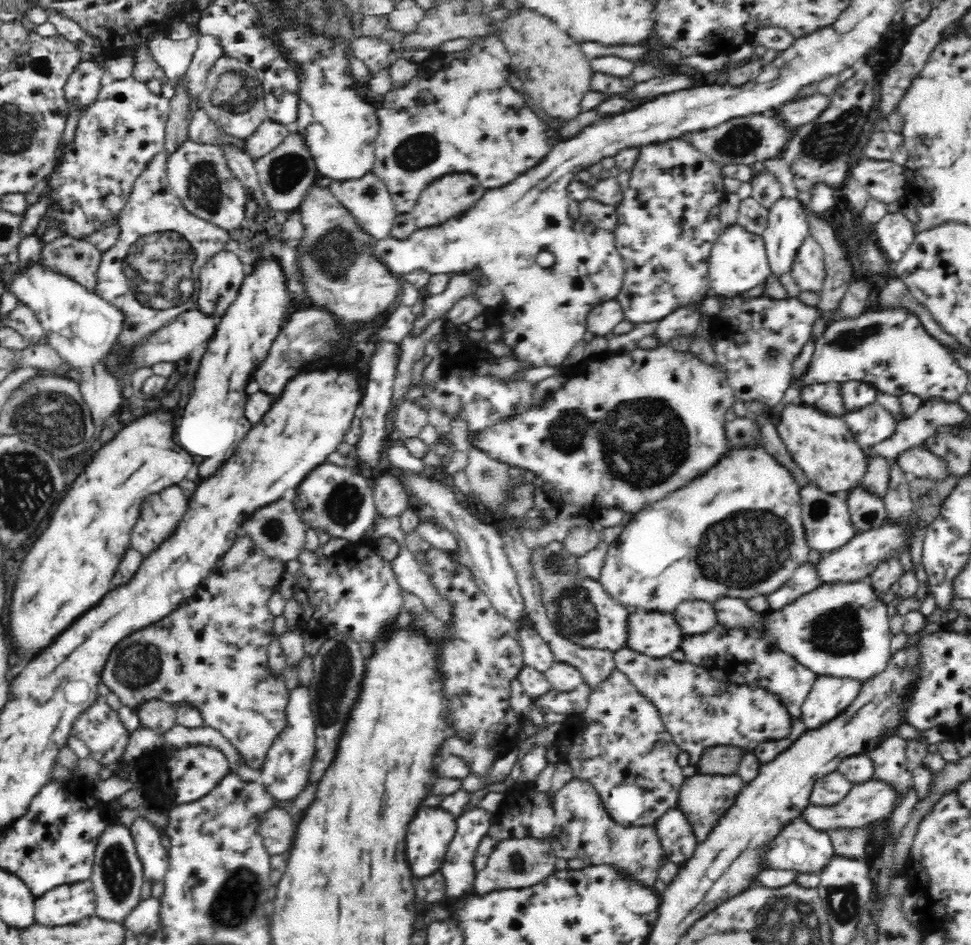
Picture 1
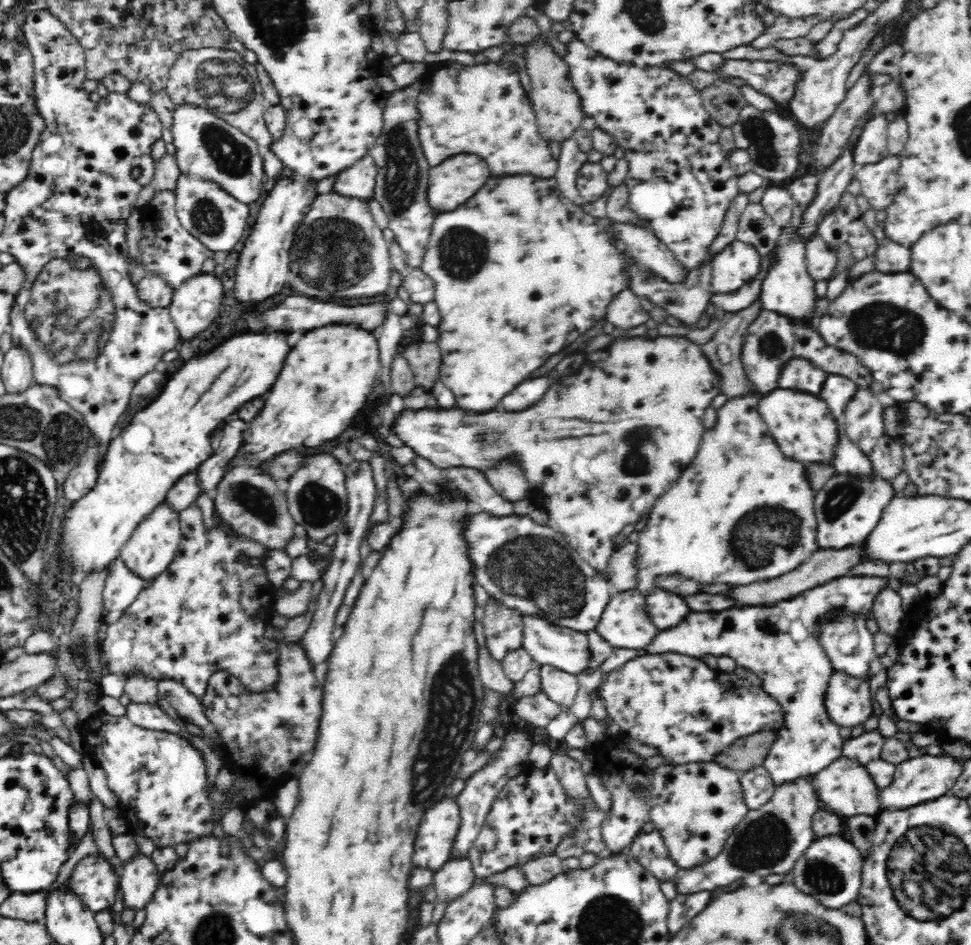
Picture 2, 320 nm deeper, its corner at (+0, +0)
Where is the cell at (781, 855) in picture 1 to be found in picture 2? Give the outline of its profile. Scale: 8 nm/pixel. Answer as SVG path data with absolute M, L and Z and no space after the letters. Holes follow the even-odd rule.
M803 777L775 787L770 801L757 810L749 810L746 817L726 839L724 848L709 861L691 869L680 869L673 879L678 894L699 890L713 890L728 886L736 880L764 878L768 874L792 871L798 858L816 840L812 820L820 810L820 803L812 778Z

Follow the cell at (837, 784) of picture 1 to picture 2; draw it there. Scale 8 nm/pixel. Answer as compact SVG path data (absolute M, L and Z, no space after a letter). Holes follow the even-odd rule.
M845 756L837 758L826 768L814 774L812 783L820 808L825 811L832 811L845 819L858 815L876 816L879 813L880 801L877 795L879 788L866 772L865 765L857 760Z

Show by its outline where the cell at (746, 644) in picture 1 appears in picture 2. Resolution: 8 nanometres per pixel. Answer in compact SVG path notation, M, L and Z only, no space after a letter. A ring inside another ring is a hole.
M862 575L850 578L850 576L842 576L842 578L830 580L822 586L810 588L790 600L782 600L774 606L746 606L746 608L734 608L734 610L716 612L716 614L714 612L692 612L692 616L688 616L688 620L684 620L684 624L672 628L672 630L662 630L660 636L656 636L646 650L648 653L670 652L700 659L706 654L716 657L729 656L735 660L737 666L752 670L758 678L762 679L764 690L772 695L785 711L785 726L776 732L777 738L762 764L777 787L780 784L814 775L842 756L842 746L845 740L840 736L840 727L829 719L824 707L824 694L828 688L828 680L835 672L818 642L817 620L833 608L850 609L870 616L874 597L884 585L888 585L887 577Z

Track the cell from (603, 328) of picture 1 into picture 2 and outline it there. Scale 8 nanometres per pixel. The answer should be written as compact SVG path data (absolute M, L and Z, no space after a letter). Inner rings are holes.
M631 289L620 292L607 306L605 320L624 331L645 324L651 316L640 305L640 299Z

